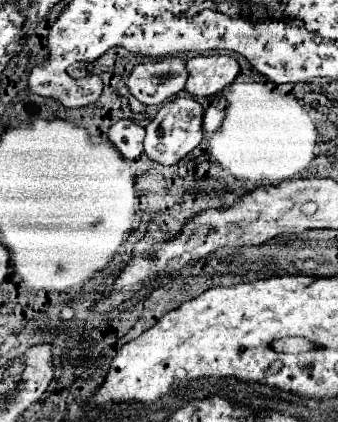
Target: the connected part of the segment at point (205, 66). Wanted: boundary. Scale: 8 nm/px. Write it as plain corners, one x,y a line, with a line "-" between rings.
196,55
186,61
186,91
192,97
212,97
234,81
240,67
230,55

